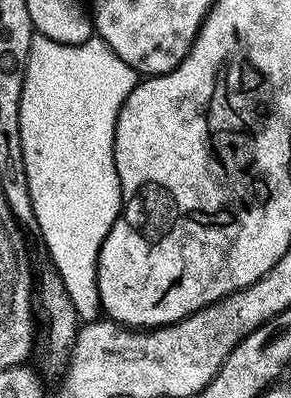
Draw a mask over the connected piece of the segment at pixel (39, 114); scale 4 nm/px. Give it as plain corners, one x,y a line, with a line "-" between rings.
43,37
33,38
30,49
30,61
28,62
28,72
26,81
22,89
22,153
26,161
26,177
30,181
30,201
34,205
34,217
36,218
35,230
40,231
44,238
44,247
48,250
51,266
62,277
62,285
66,285
66,293
74,301
80,299
99,300
98,281
96,280
96,262
100,256
100,246
102,241
110,233
110,229
115,225
117,219
122,215
122,200
120,197
120,182
118,173
114,165
114,129
116,128
116,118
126,101
126,97
133,91
138,82
138,76
132,67
126,65
120,57
110,50
98,37
88,39
84,43
76,46
62,45
58,41
50,41

